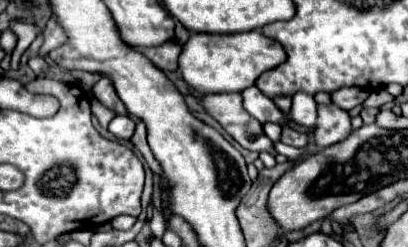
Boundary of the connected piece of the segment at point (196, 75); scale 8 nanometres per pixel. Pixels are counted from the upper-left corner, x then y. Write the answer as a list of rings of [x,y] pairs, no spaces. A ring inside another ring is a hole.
[[[259,30],[243,34],[191,34],[179,54],[179,72],[199,94],[243,92],[255,84],[259,74],[275,68],[281,60],[285,60],[285,50],[279,42],[259,34]]]

